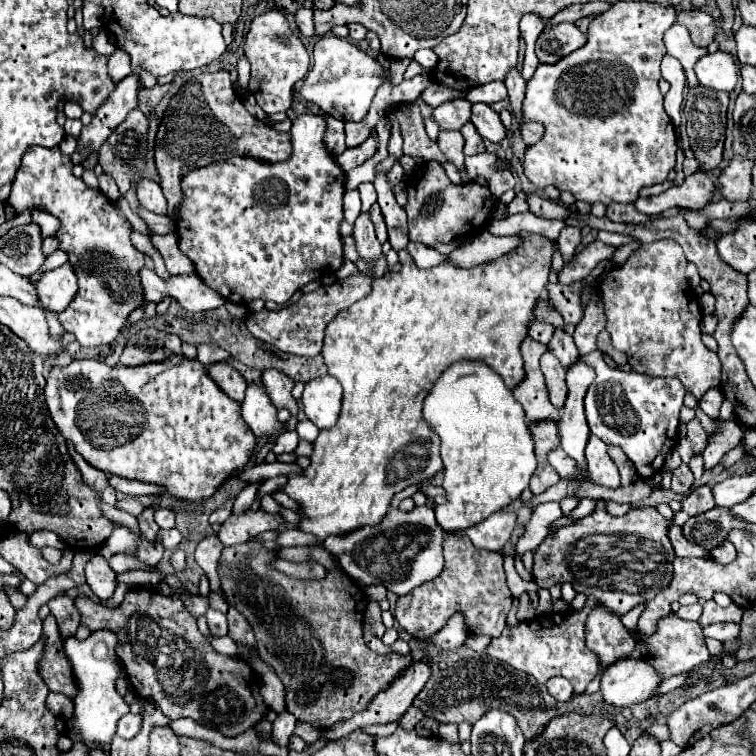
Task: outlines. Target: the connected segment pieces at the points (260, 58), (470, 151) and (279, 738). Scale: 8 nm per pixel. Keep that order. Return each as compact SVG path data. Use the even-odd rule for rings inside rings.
M271 10L253 20L245 38L245 56L251 64L249 90L257 98L257 104L267 112L287 112L293 102L293 86L303 80L309 70L309 54L301 40L291 32L285 16L279 10Z
M467 122L461 130L464 131L465 144L463 154L465 156L473 156L473 154L485 152L485 142L483 142L483 138L479 138L479 132L475 130L475 126L471 122Z
M283 710L277 720L273 722L273 742L281 748L285 748L289 744L289 738L295 730L295 724L297 724L297 718L293 714L289 714L287 710Z

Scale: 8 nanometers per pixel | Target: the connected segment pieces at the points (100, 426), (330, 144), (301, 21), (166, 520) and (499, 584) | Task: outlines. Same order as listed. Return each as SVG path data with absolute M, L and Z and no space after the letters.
M171 356L169 360L135 368L111 368L97 360L73 360L69 366L49 370L45 402L59 432L73 442L75 450L91 466L131 480L161 484L179 500L201 502L209 498L227 476L249 462L255 448L255 436L239 414L241 406L219 390L201 362L185 356Z
M323 114L323 118L327 122L327 136L325 136L327 148L333 150L335 154L347 150L347 146L345 146L345 132L343 132L343 120L337 120L337 118L329 116L329 114Z
M307 6L297 8L295 22L297 22L297 28L299 28L299 32L303 36L313 36L315 34L315 28L313 28L313 10L311 8L307 8Z
M157 508L155 510L155 522L161 528L173 528L175 526L175 514L169 508Z
M445 532L443 558L445 558L445 568L437 578L431 582L425 582L409 594L399 597L397 606L395 606L395 614L393 614L395 620L401 624L401 628L411 632L415 638L429 638L437 630L441 630L453 614L461 614L467 620L467 632L469 634L487 634L491 638L497 638L501 634L501 630L505 628L505 618L513 606L513 594L509 592L507 582L505 582L501 552L479 550L471 544L471 540L467 536Z

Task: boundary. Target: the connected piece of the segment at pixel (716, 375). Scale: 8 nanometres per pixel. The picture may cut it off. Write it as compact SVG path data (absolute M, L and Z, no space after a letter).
M659 240L653 244L641 244L637 250L631 252L629 260L621 266L615 266L603 282L599 284L605 316L607 316L607 332L611 342L617 350L627 354L627 362L633 370L639 370L647 376L661 376L661 378L677 378L697 400L709 390L719 386L721 382L721 362L717 352L711 352L701 342L699 322L701 322L701 308L695 302L695 292L691 290L685 278L685 264L687 258L681 246L673 240Z

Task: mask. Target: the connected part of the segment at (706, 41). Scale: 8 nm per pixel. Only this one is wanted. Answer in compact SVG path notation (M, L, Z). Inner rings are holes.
M679 10L677 22L687 26L697 46L709 46L715 40L715 20L705 10Z

